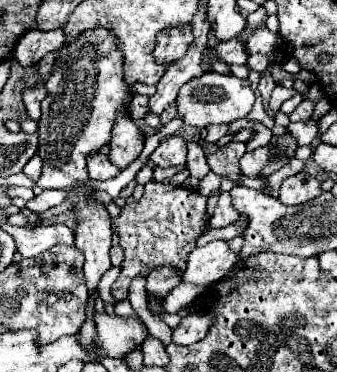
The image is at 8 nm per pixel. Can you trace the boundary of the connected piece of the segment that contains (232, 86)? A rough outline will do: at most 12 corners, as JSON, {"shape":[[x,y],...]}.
{"shape":[[210,72],[186,82],[178,114],[206,128],[246,118],[248,78]]}

